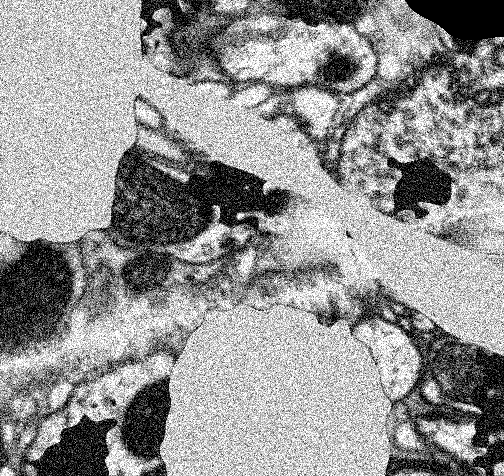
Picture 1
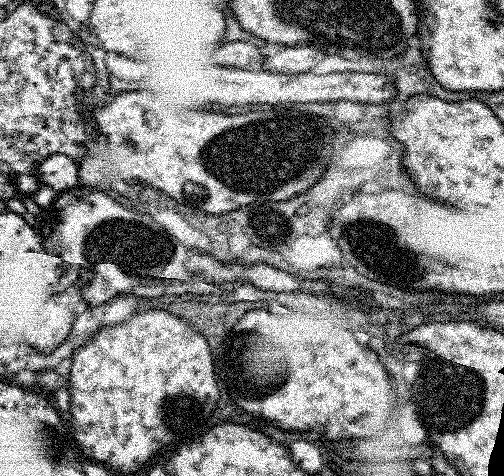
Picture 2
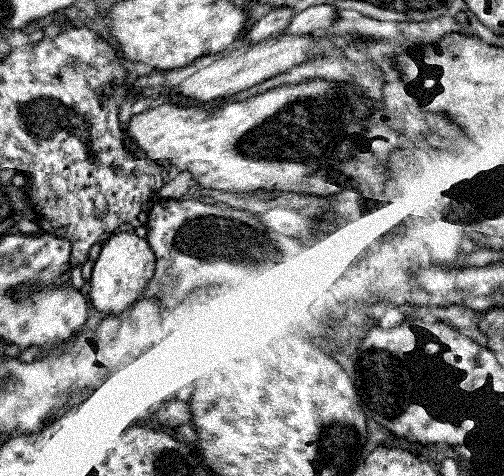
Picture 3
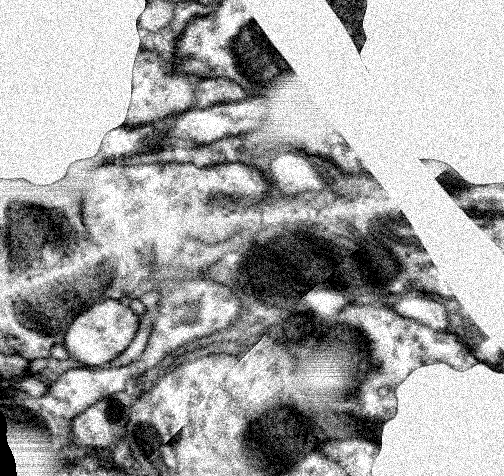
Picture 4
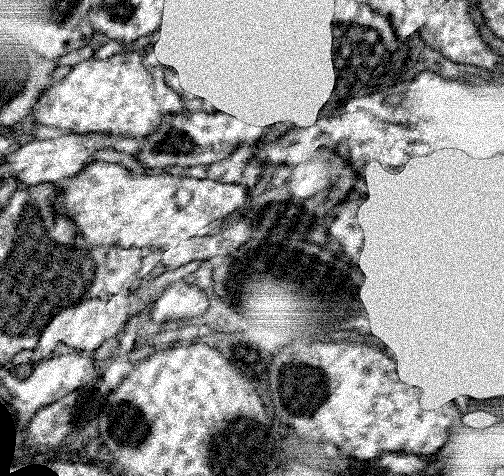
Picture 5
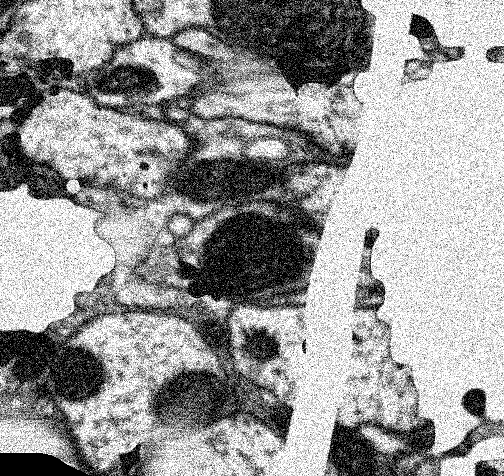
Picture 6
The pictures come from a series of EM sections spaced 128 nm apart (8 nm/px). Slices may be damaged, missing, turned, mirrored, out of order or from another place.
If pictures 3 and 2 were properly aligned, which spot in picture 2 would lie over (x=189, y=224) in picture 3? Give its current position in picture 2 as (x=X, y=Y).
(x=98, y=227)

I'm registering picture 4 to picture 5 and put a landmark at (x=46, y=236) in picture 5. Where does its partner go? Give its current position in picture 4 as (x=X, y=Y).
(x=39, y=254)

